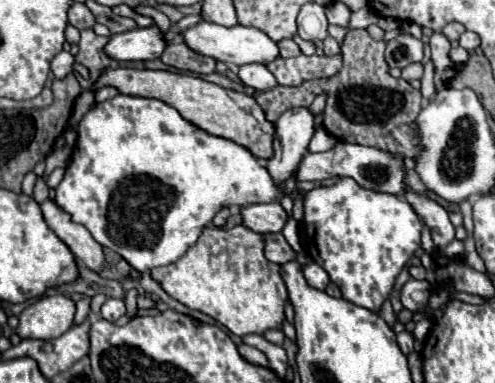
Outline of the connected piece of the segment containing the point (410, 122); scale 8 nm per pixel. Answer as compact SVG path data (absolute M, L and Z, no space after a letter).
M349 30L343 42L343 68L329 80L311 80L301 84L299 88L283 88L275 86L265 92L257 92L255 100L259 100L261 108L267 112L267 120L277 120L285 110L295 106L309 106L313 98L325 90L327 104L323 112L325 130L343 142L367 144L375 148L383 148L389 152L399 152L407 160L407 184L417 194L427 194L425 182L413 170L423 146L419 142L417 116L421 112L423 96L415 90L407 80L393 78L389 74L389 66L385 62L385 42L373 40L367 30Z

